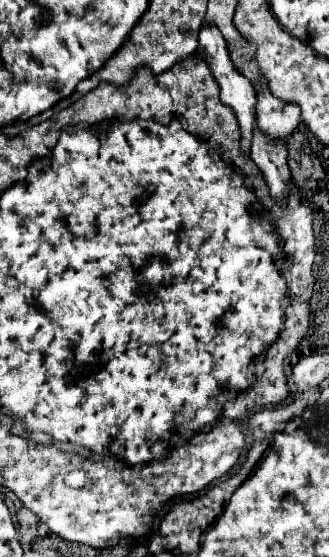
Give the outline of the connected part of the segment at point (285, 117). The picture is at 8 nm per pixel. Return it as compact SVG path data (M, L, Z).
M256 85L256 121L272 139L286 139L300 123L300 107L296 103L274 97L268 85Z

